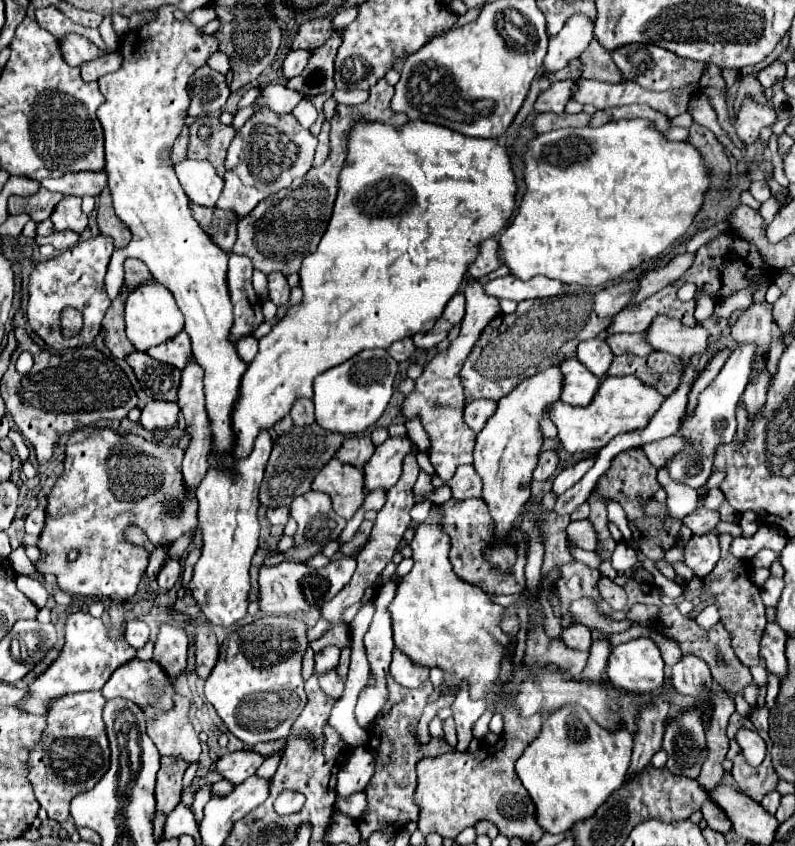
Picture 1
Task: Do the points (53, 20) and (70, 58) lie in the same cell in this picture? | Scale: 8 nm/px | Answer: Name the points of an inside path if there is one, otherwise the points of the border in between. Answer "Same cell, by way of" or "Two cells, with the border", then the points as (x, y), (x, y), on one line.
Two cells, with the border (60, 41), (68, 37), (69, 34), (78, 34), (88, 38), (105, 52)

